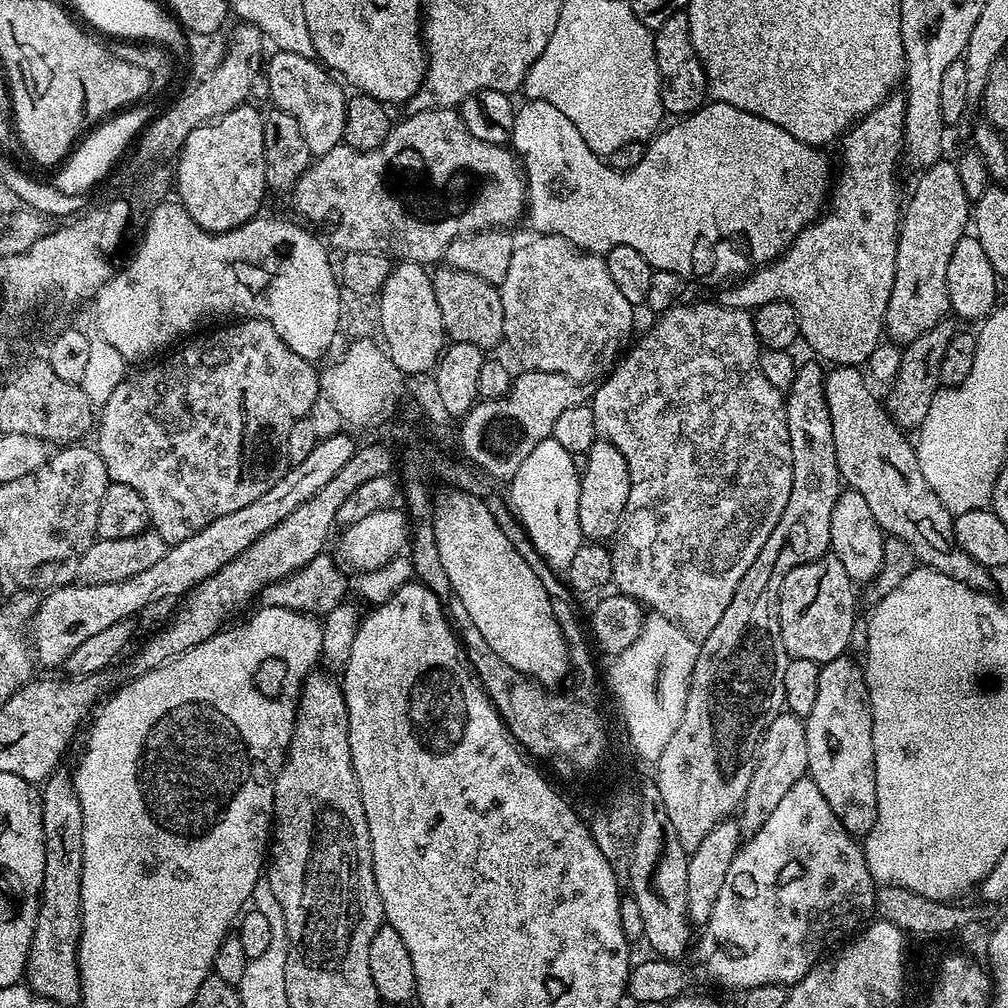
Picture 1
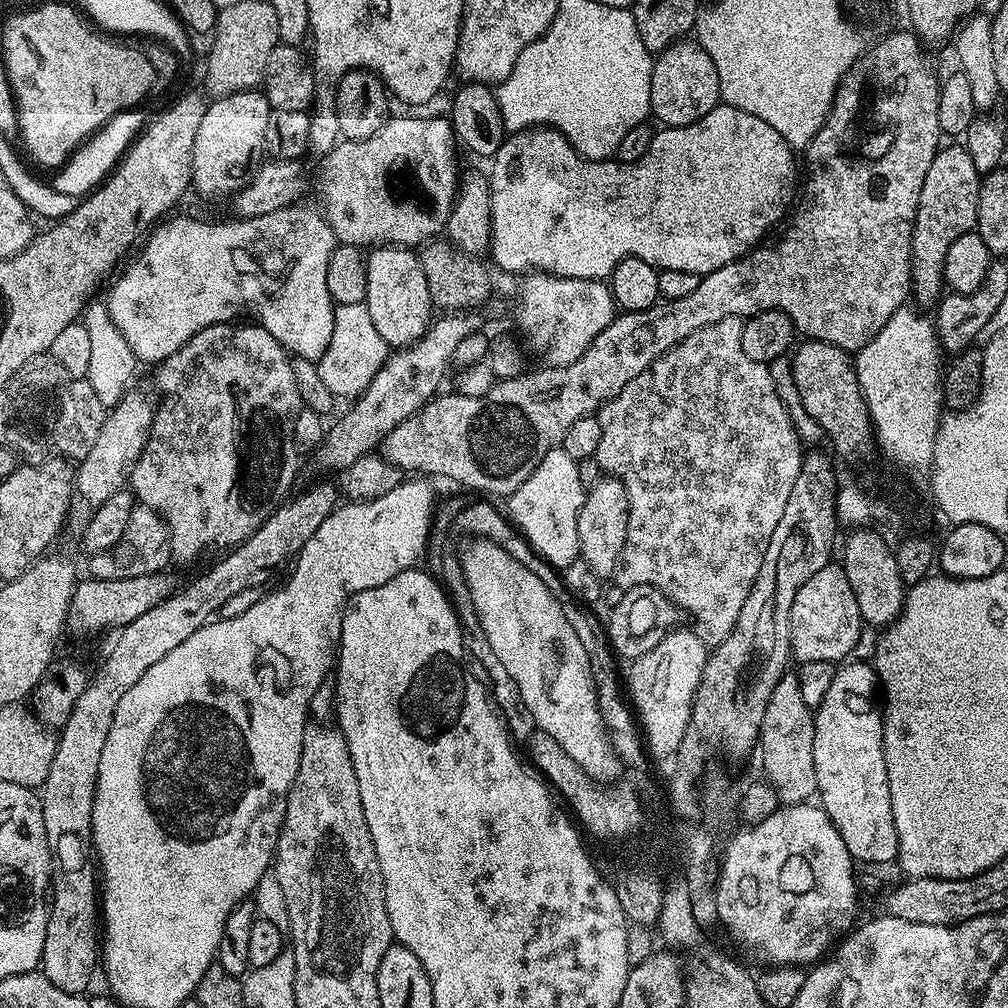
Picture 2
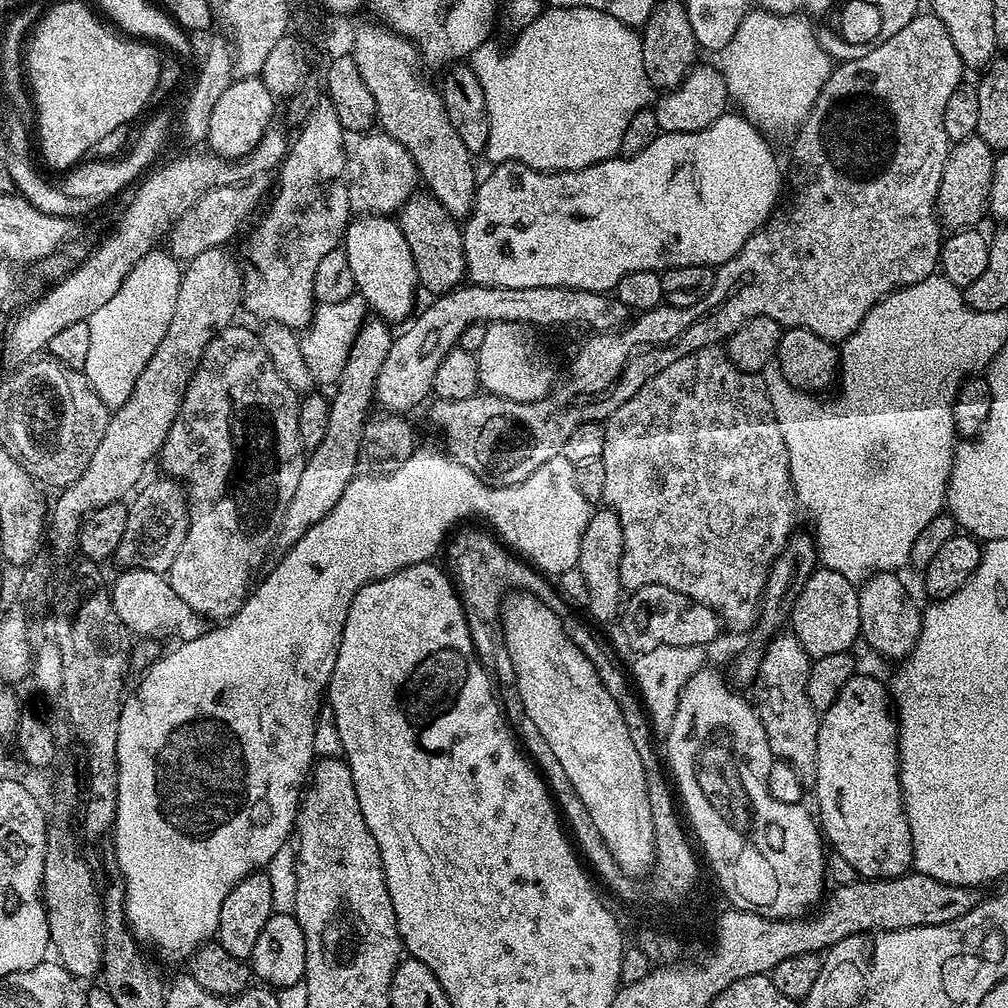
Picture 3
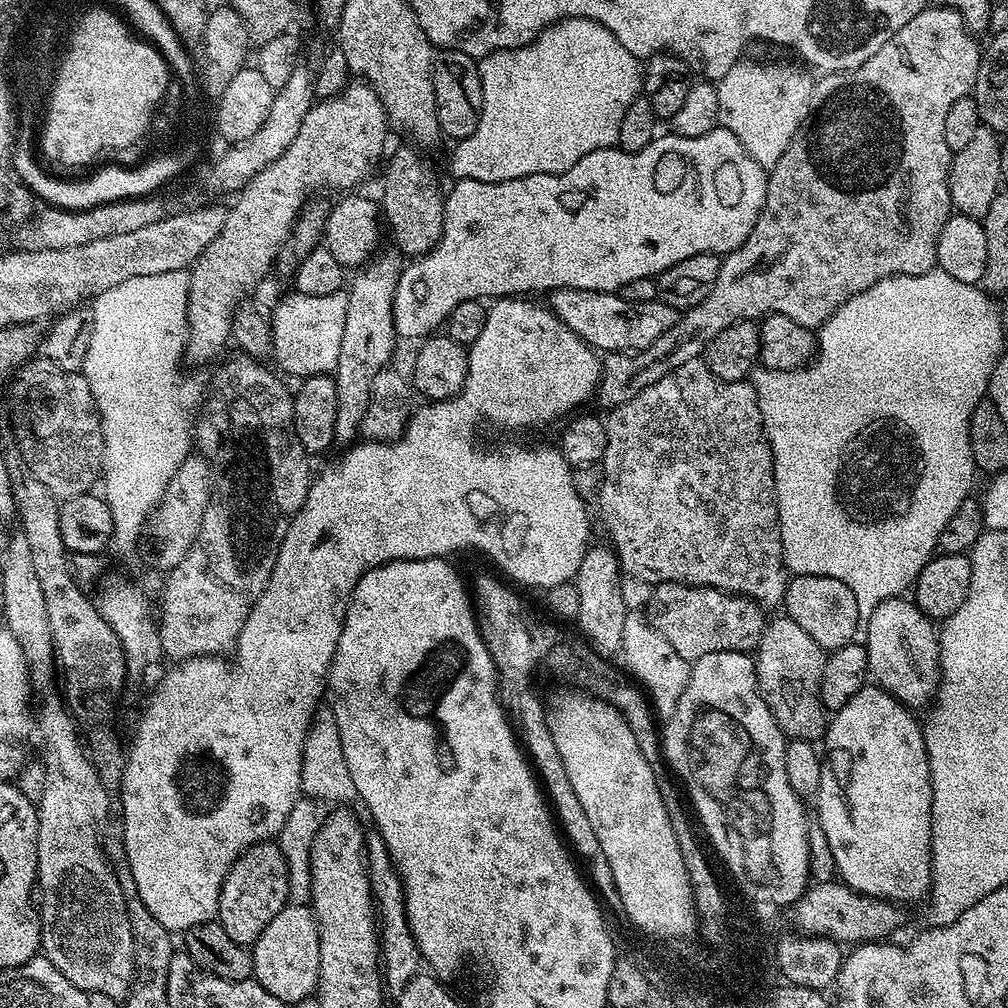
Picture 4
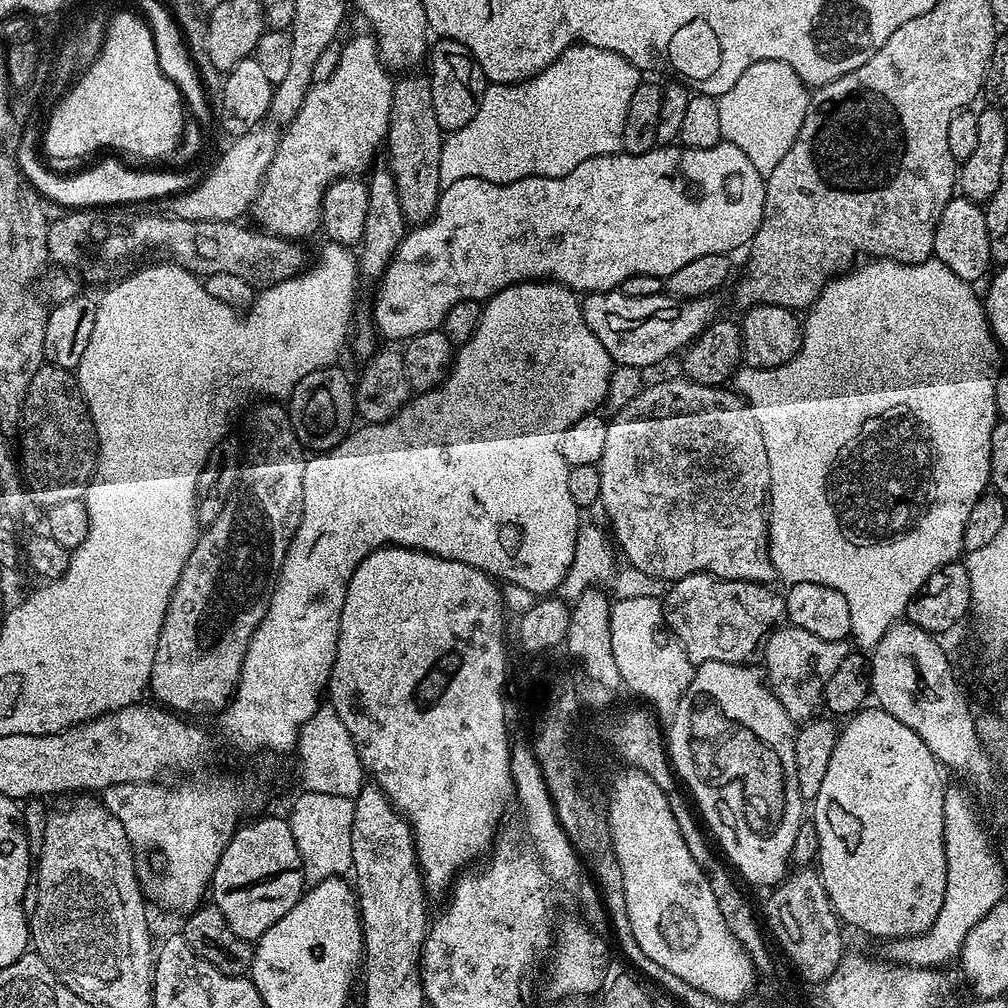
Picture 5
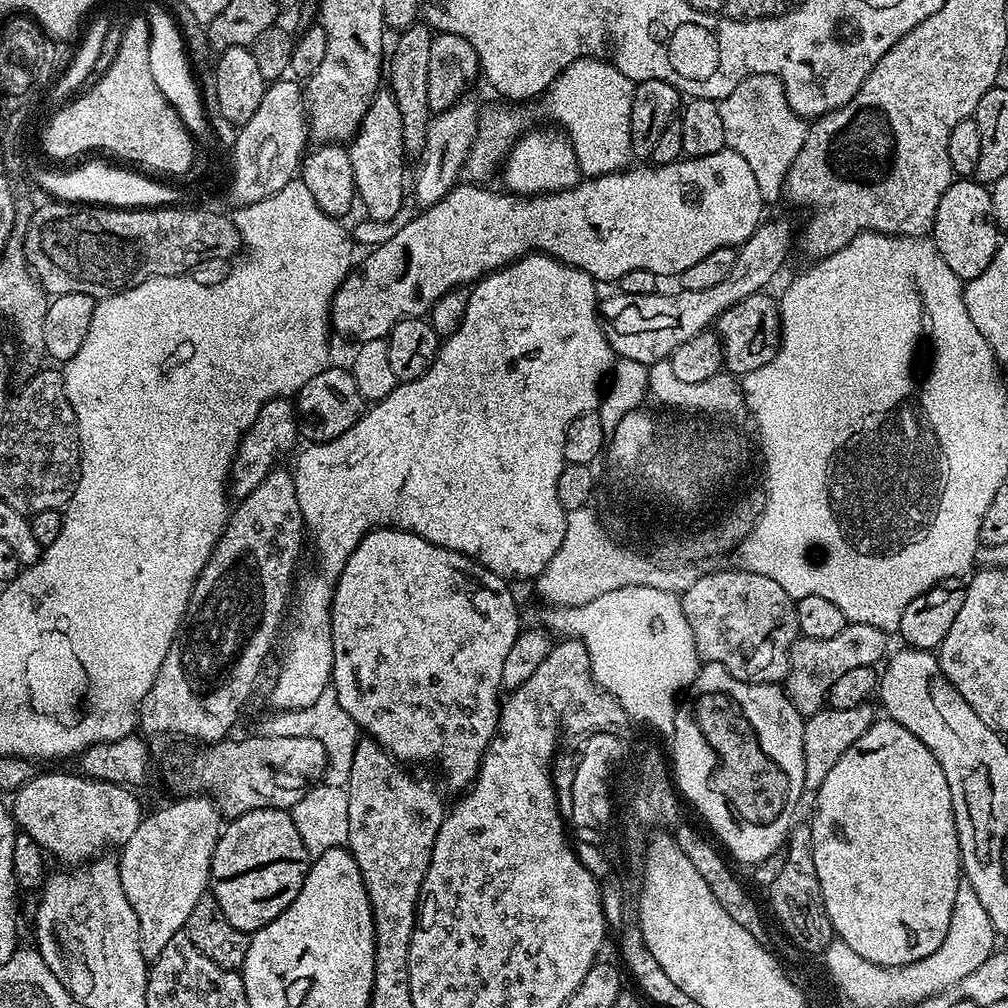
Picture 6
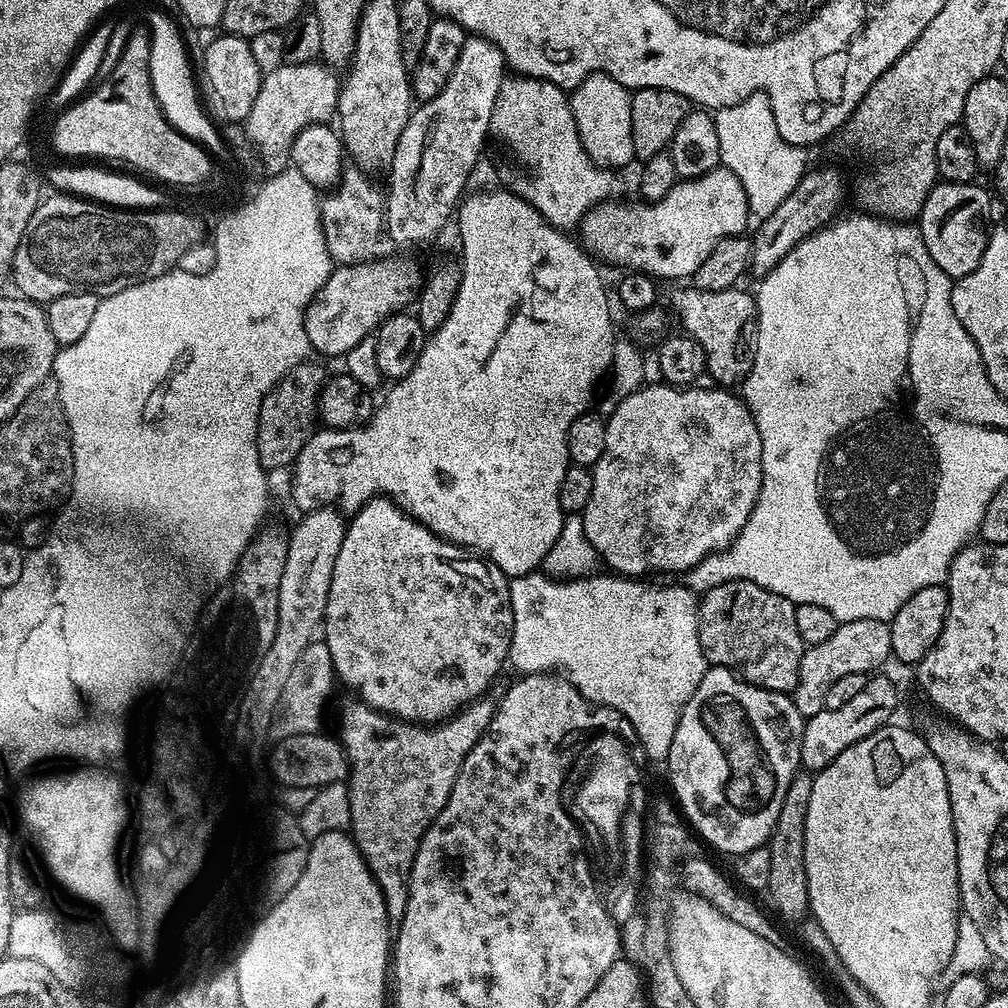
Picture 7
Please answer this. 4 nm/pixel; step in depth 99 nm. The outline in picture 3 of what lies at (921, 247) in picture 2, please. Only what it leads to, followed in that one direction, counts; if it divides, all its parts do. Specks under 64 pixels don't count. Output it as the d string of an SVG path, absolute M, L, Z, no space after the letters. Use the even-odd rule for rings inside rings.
M977 135L955 141L949 147L936 198L936 214L945 229L963 230L979 225L979 220L985 219L993 155L993 148L986 146L986 142Z

